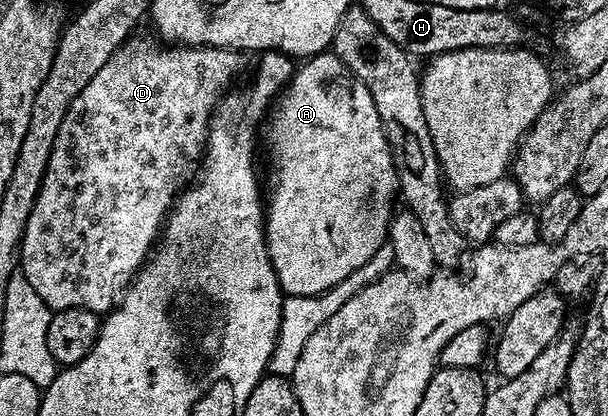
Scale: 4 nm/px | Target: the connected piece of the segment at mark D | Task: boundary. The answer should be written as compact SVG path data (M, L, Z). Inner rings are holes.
M130 37L128 42L124 42L111 56L111 60L107 60L107 64L103 64L103 68L95 72L87 88L83 88L83 92L79 92L79 96L71 100L71 108L67 108L67 116L63 116L63 124L59 124L59 132L55 136L55 144L47 160L47 172L41 181L35 208L31 208L31 216L27 220L25 234L21 238L19 270L53 312L79 308L91 310L98 316L104 316L116 307L125 287L132 282L133 275L145 265L150 257L161 233L162 225L169 211L173 209L173 203L177 201L177 195L196 175L203 157L205 139L209 136L211 115L216 111L217 104L226 91L234 85L232 84L233 77L241 70L242 55L236 50L218 46L162 44L157 40L152 42L149 38L137 37Z

